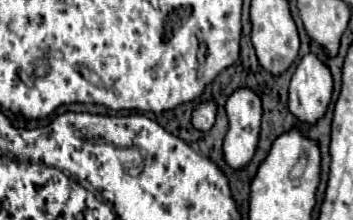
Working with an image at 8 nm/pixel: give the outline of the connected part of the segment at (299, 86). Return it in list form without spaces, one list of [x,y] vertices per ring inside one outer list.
[[[307,53],[289,85],[289,111],[299,117],[299,121],[315,123],[325,115],[333,93],[333,79],[329,67],[315,55]]]

